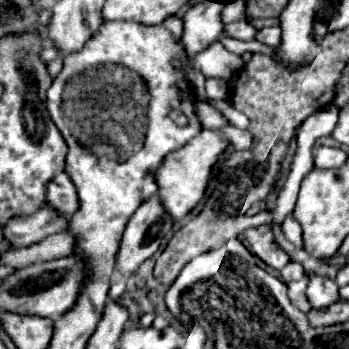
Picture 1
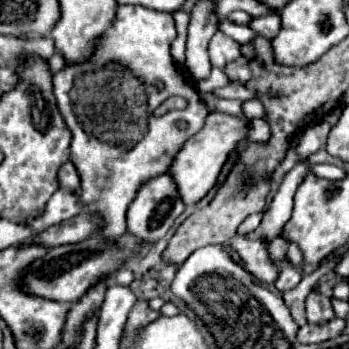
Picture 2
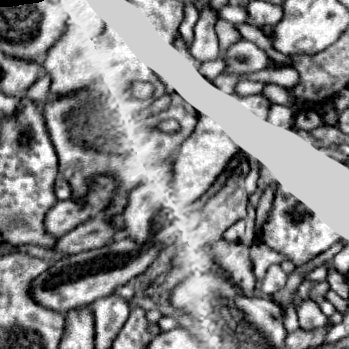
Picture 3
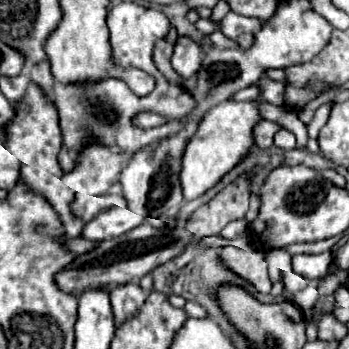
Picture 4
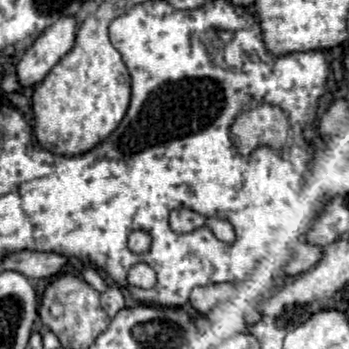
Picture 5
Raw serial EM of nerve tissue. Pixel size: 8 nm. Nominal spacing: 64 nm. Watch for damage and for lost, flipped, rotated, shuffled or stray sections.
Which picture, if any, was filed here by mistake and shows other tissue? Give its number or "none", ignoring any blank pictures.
5

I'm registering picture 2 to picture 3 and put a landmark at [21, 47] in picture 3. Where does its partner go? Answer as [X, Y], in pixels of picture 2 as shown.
[25, 35]

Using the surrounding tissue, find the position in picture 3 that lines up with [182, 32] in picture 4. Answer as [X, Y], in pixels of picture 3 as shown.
[199, 21]

